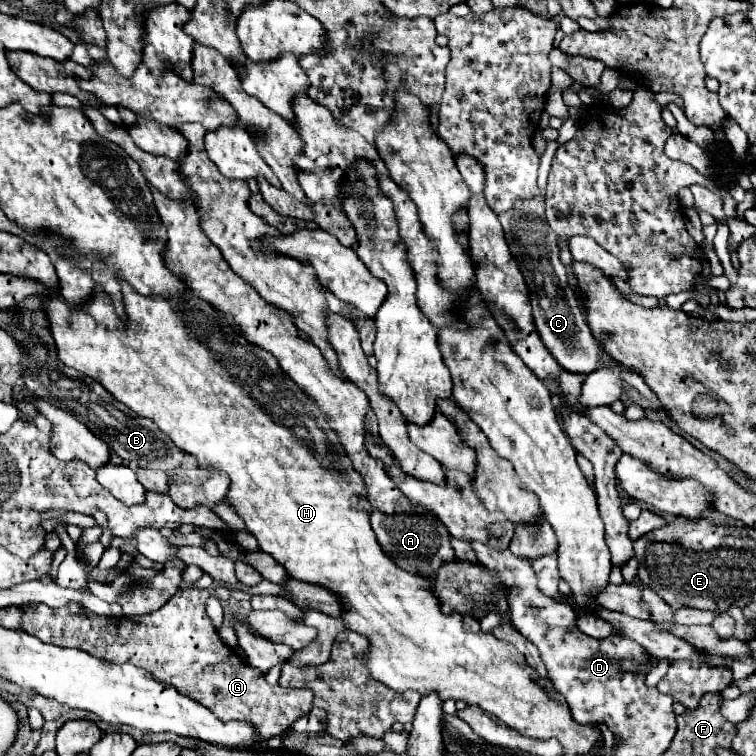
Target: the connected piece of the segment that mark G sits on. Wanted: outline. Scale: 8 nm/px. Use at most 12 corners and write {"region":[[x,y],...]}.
{"region":[[206,589],[104,617],[22,609],[20,629],[156,679],[222,721],[288,735],[310,689],[268,685],[218,637]]}

